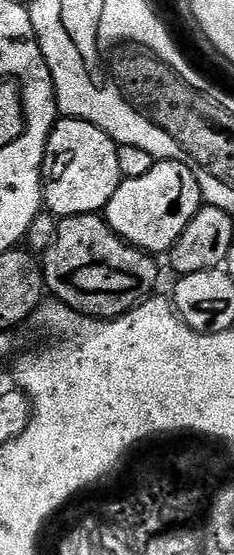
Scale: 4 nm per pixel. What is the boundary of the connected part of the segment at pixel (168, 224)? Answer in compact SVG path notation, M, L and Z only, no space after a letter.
M162 159L153 162L150 173L143 177L124 179L114 197L110 197L102 215L108 220L113 233L121 235L133 247L149 253L167 253L172 250L178 237L182 237L182 229L190 225L201 206L194 173L190 173L190 169L178 161Z

